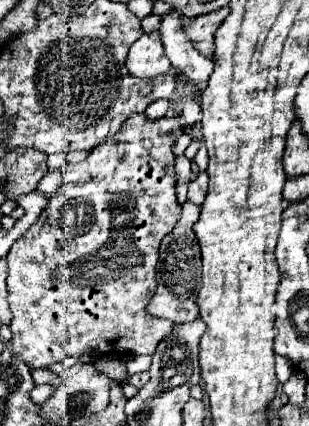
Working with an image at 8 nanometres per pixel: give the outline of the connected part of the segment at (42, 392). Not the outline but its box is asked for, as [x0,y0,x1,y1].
[30,386,56,404]

